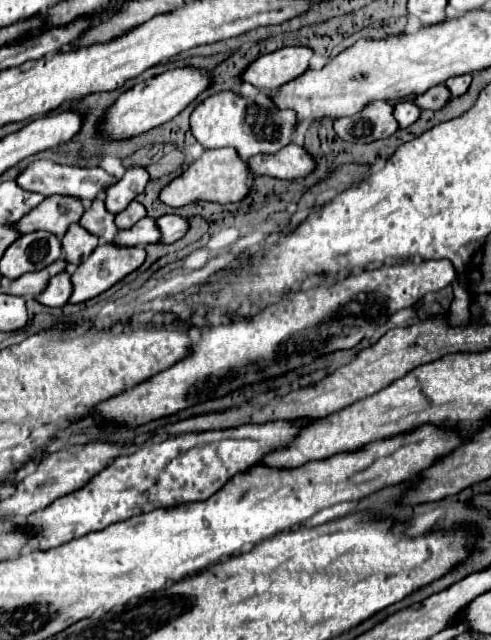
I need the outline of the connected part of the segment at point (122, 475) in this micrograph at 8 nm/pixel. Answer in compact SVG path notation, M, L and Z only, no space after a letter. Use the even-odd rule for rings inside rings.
M270 421L268 425L240 425L216 433L186 433L184 437L148 441L130 455L112 459L82 489L56 499L40 513L28 515L24 531L36 539L36 549L48 551L86 533L100 531L116 521L150 513L152 509L206 501L236 473L256 465L264 449L276 449L276 445L292 441L292 437L308 423L310 421Z

